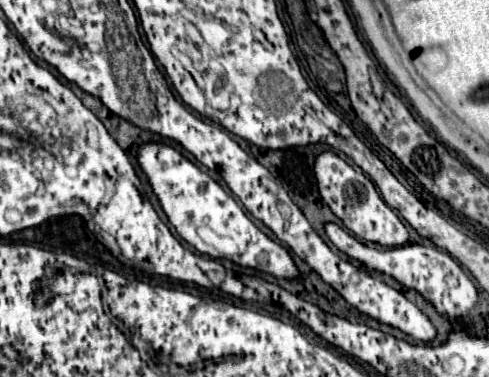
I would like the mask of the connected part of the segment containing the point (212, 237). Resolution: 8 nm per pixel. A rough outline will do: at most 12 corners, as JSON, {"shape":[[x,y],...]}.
{"shape":[[176,149],[138,161],[196,251],[298,279],[290,253]]}

